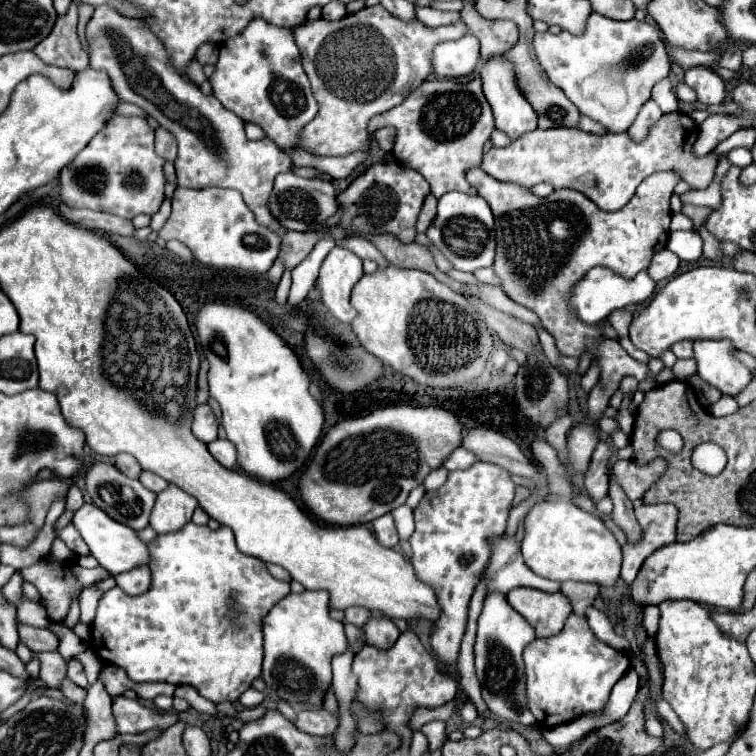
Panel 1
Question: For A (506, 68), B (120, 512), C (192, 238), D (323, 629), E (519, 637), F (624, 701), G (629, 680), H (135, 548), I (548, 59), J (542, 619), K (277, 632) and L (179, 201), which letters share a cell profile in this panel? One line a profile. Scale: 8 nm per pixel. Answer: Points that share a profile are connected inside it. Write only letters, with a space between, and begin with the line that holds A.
A
B
C L
D K
E
F G
H
I
J

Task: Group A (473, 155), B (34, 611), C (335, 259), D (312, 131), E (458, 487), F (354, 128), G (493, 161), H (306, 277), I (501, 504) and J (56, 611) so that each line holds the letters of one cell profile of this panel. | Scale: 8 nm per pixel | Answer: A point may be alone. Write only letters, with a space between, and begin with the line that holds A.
A
B
C
D F
E I
G
H
J

